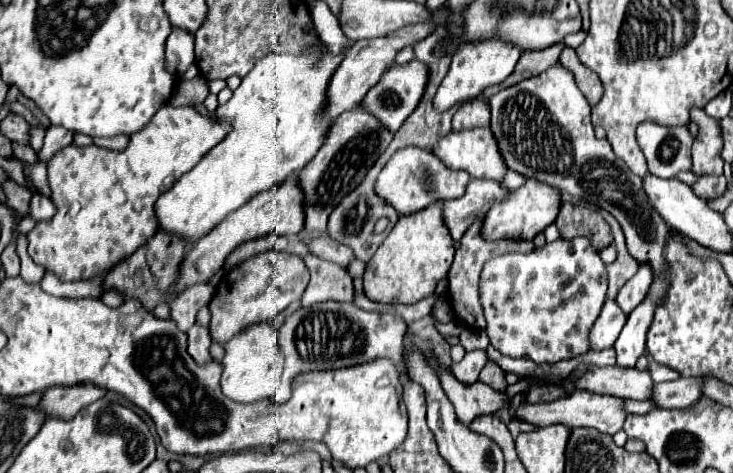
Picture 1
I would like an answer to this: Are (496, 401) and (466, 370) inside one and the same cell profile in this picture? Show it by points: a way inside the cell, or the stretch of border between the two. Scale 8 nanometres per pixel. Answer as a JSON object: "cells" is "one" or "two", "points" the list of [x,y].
{"cells":"two","points":[[451,367],[451,371],[454,373],[454,376],[458,378],[458,380],[460,380],[460,382],[474,383],[477,382],[479,379]]}

